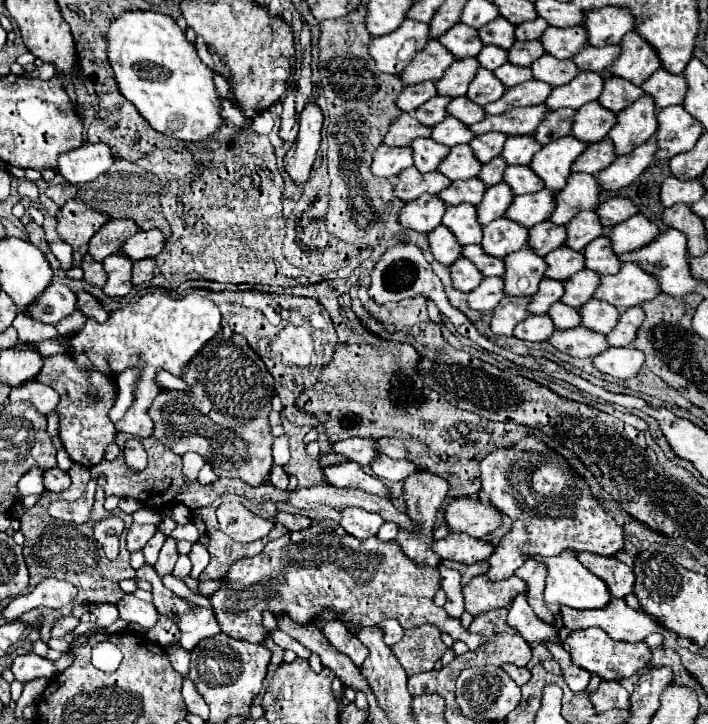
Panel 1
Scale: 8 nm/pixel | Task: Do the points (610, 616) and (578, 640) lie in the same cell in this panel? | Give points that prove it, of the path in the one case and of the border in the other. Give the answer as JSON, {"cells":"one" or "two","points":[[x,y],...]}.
{"cells":"two","points":[[573,631],[588,629],[589,627],[598,627],[603,629],[605,633],[608,633],[611,639],[617,641],[626,641],[631,643],[644,642]]}

